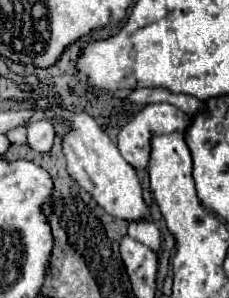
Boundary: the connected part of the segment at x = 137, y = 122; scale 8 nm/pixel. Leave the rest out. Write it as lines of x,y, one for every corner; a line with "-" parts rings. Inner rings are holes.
148,104
118,134
118,150
122,158
136,170
146,168
150,158
150,138
168,132
184,132
190,116
172,104

